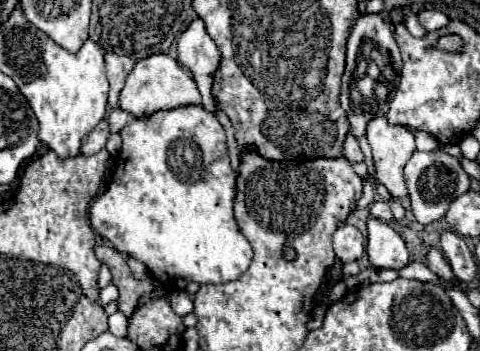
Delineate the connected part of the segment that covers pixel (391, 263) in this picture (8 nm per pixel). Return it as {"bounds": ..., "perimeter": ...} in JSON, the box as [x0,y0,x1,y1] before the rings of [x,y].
{"bounds":[367,220,409,270],"perimeter":[[[369,220],[367,224],[369,236],[367,236],[367,254],[369,262],[381,270],[401,270],[405,264],[409,264],[409,252],[405,248],[403,238],[385,222],[381,220]]]}

